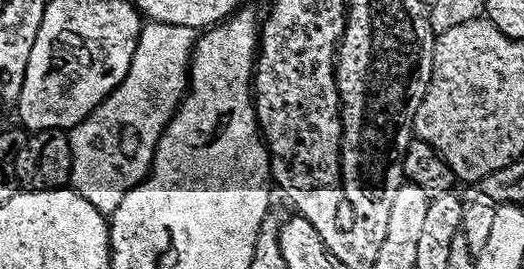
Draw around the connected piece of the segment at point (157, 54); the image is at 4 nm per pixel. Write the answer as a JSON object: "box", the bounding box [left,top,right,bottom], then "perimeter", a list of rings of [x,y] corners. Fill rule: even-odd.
{"box":[75,21,198,210],"perimeter":[[[146,21],[141,30],[141,39],[137,42],[137,51],[133,54],[128,76],[84,122],[80,123],[79,130],[85,135],[81,139],[78,137],[75,142],[75,189],[88,202],[95,204],[97,210],[116,210],[121,198],[149,177],[165,127],[172,121],[177,107],[182,104],[187,94],[187,87],[191,82],[191,59],[198,42],[198,31],[192,26]]]}

